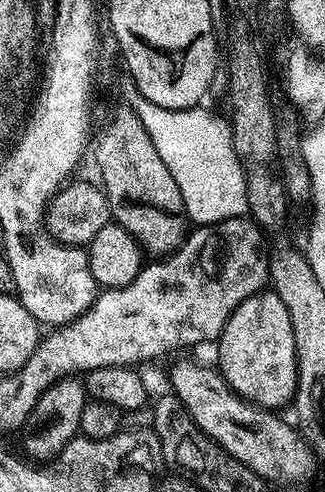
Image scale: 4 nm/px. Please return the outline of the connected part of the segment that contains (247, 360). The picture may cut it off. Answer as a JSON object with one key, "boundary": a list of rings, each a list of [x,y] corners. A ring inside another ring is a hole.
{"boundary":[[[272,292],[252,294],[227,320],[221,337],[216,343],[217,358],[221,361],[219,373],[232,390],[245,399],[262,408],[277,408],[284,402],[292,403],[297,392],[297,353],[295,340],[291,332],[291,320],[287,316],[287,308],[283,308],[283,300]]]}

